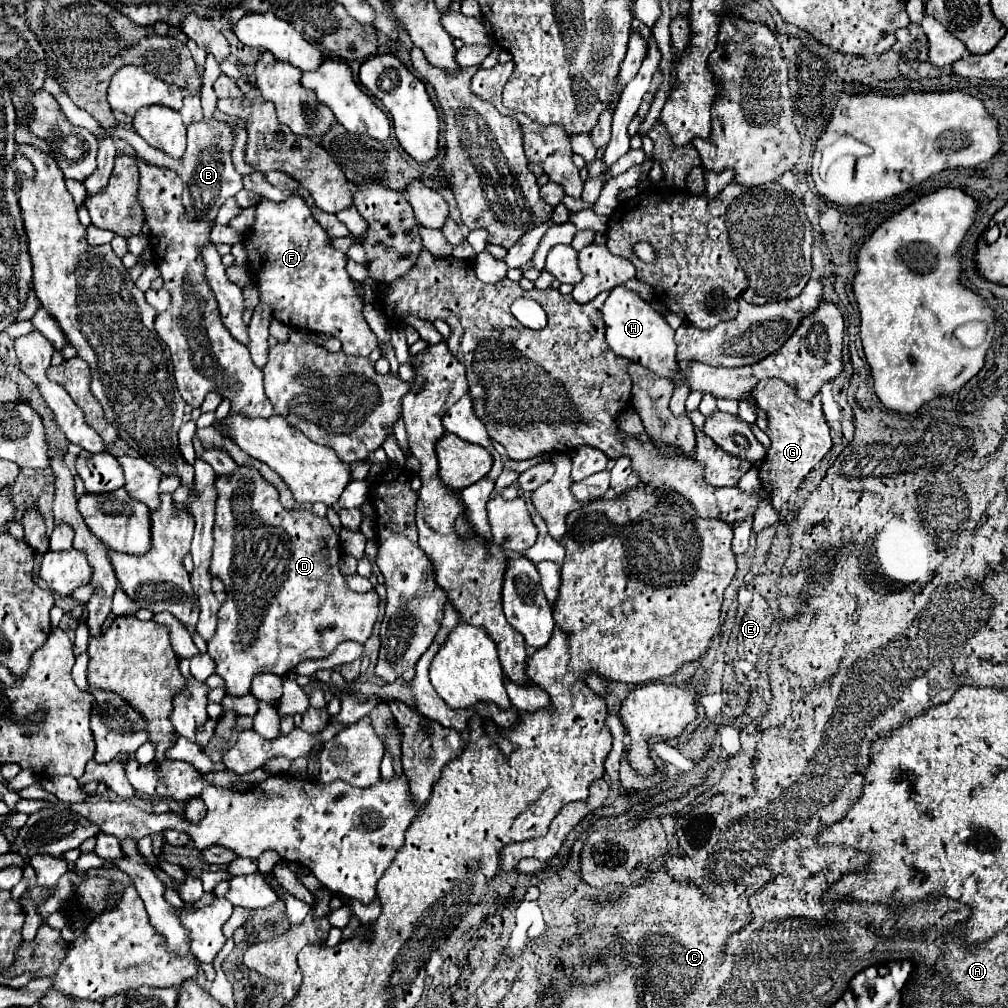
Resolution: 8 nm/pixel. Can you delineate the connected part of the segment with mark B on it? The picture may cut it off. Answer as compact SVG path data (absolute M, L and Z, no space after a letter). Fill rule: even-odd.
M201 119L197 123L189 123L187 125L187 149L181 159L167 157L163 151L157 151L155 147L147 145L145 139L141 139L133 131L117 129L117 137L127 139L127 143L133 145L133 149L137 151L139 159L145 159L147 163L155 163L159 167L169 167L183 179L183 183L185 183L183 207L193 221L215 221L219 207L229 197L235 197L243 189L243 175L237 173L237 169L233 167L233 161L231 161L235 131L223 119L213 119L213 121Z

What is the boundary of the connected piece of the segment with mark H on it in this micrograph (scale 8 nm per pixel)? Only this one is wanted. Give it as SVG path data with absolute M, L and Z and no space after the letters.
M623 285L611 289L605 307L603 307L603 319L605 319L605 337L609 347L633 361L639 363L643 367L647 367L651 373L665 377L669 381L673 381L677 377L677 345L675 345L675 331L669 327L669 323L663 319L663 315L659 315L649 303L645 303L637 293L625 289Z

